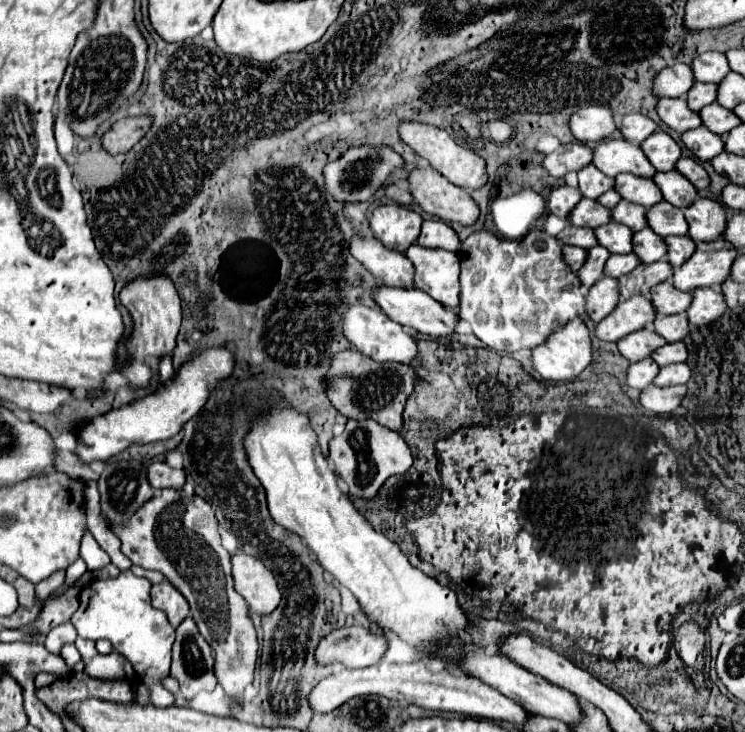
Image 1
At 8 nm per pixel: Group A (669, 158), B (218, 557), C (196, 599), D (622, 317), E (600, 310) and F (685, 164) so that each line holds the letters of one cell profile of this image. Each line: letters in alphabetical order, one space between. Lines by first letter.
A
B C
D
E
F

